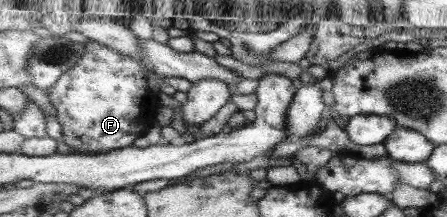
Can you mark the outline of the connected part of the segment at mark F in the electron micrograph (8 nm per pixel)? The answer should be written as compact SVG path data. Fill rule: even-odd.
M98 42L83 43L82 59L47 89L57 120L62 124L61 141L70 146L74 153L108 154L110 151L130 147L138 137L142 137L150 127L154 127L155 113L160 104L158 93L148 87L144 68L138 60L110 46Z

